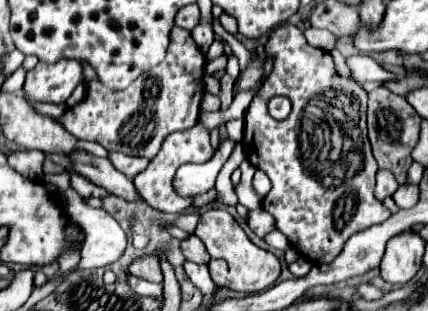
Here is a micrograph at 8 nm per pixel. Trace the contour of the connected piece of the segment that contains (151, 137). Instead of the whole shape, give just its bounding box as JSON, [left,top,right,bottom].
[61,26,205,158]

